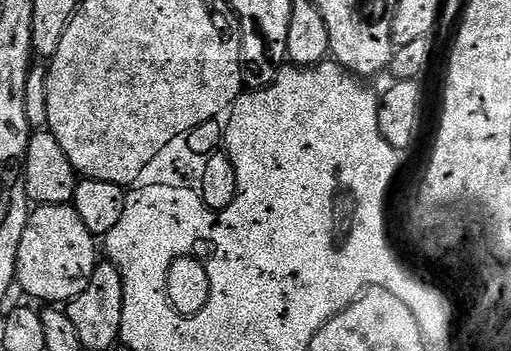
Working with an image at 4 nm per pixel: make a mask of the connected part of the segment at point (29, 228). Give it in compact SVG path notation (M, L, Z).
M42 204L33 207L28 214L26 230L22 230L22 242L18 242L16 279L25 297L45 300L48 306L64 306L73 300L90 282L98 263L97 237L86 230L86 222L78 218L71 204Z

